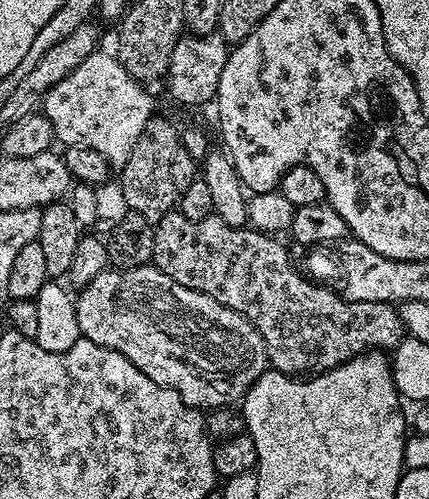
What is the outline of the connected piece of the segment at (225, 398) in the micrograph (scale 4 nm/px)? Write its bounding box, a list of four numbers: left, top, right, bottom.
[75,264,269,411]

